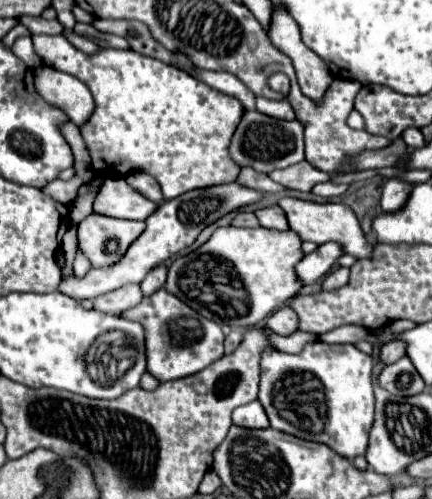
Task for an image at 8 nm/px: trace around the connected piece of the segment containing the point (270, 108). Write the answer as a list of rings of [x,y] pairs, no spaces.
[[[257,97],[257,111],[275,119],[295,119],[295,111],[293,107],[283,99],[283,101],[271,101],[271,99],[263,99]]]

